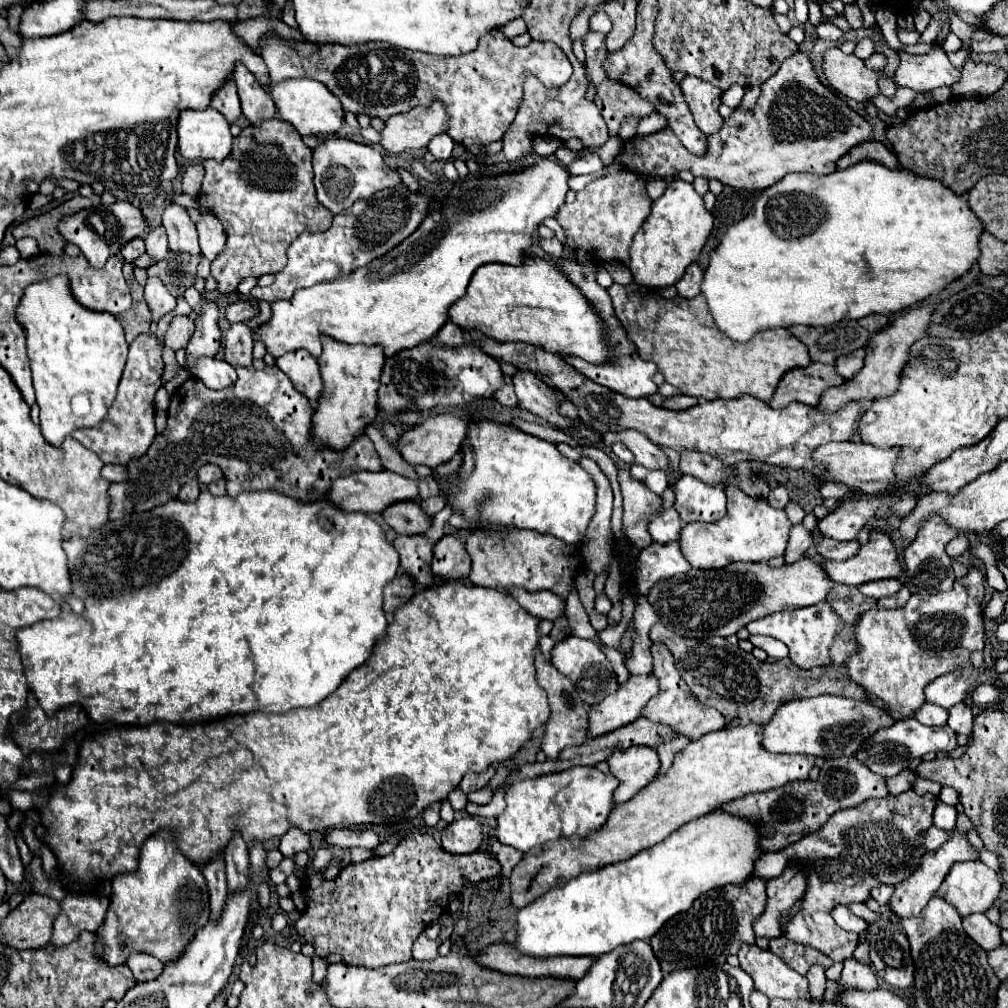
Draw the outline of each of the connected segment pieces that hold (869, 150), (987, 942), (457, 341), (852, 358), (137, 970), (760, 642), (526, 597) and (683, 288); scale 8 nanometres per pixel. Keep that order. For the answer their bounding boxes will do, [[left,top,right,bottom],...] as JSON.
[[838,140,900,170],[962,914,1002,952],[432,322,464,346],[836,348,866,380],[126,952,164,982],[748,636,788,660],[508,588,564,620],[676,264,702,298]]

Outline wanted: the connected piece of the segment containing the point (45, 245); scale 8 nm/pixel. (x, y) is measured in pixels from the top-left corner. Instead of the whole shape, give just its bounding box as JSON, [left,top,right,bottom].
[12,194,98,254]

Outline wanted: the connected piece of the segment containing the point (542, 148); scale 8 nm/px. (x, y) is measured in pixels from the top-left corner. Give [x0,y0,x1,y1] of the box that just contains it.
[532,138,562,156]

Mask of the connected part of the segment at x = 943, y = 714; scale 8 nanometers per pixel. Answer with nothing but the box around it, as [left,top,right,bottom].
[916,702,948,726]

